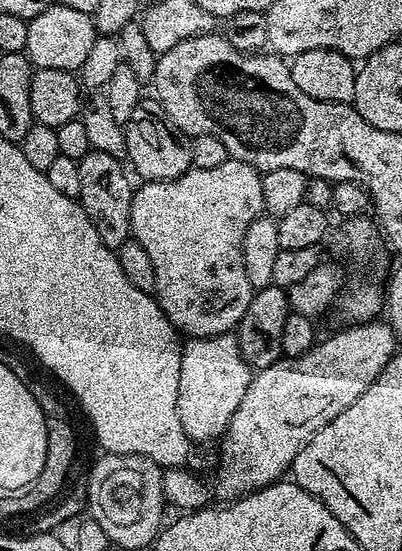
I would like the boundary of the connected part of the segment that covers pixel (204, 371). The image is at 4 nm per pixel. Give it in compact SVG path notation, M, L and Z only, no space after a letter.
M236 335L199 336L184 341L185 349L180 349L179 363L175 375L179 382L177 413L183 430L190 441L213 440L224 436L225 427L231 422L247 386L252 382L255 372L249 367L239 350Z

